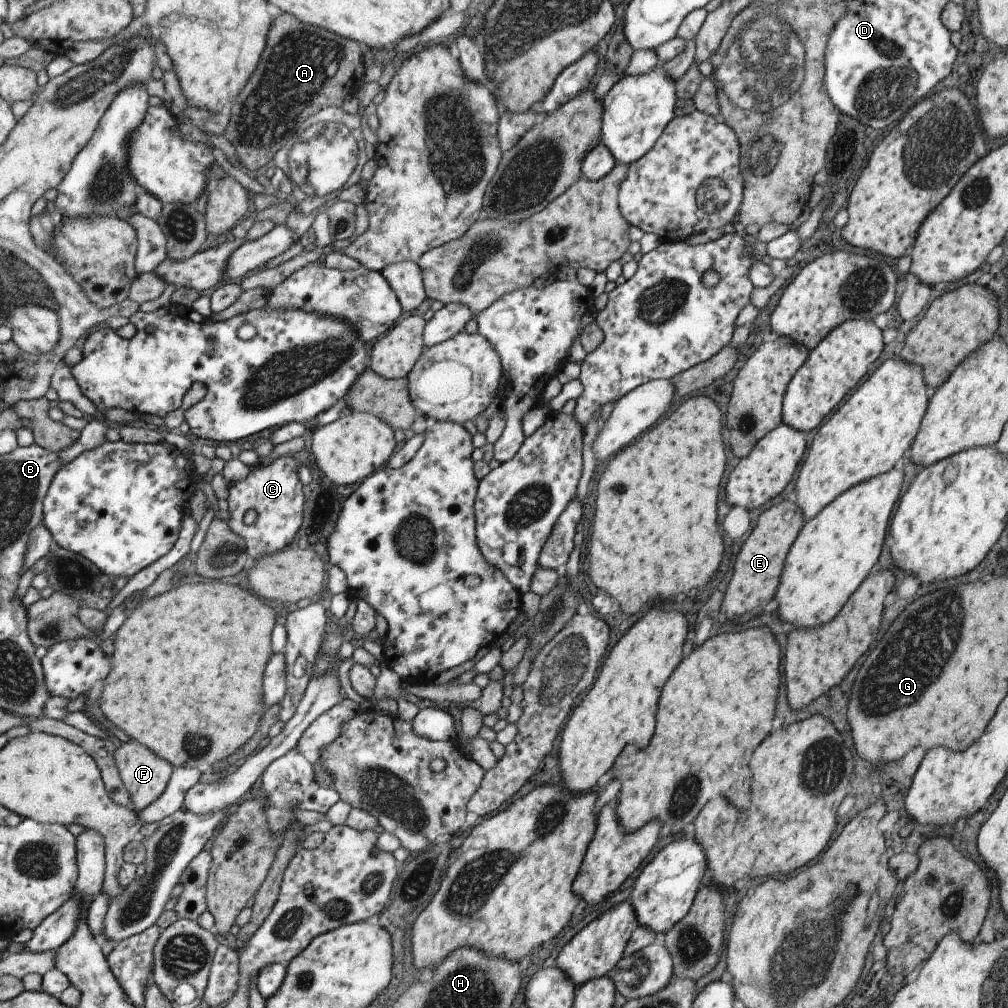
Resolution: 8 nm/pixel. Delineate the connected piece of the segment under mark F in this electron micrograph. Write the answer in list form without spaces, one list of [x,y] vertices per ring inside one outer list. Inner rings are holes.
[[[129,739],[128,742],[120,742],[119,746],[114,748],[112,759],[123,786],[130,794],[130,803],[135,812],[158,798],[164,791],[174,769],[167,761],[155,756],[154,752],[133,739]]]

